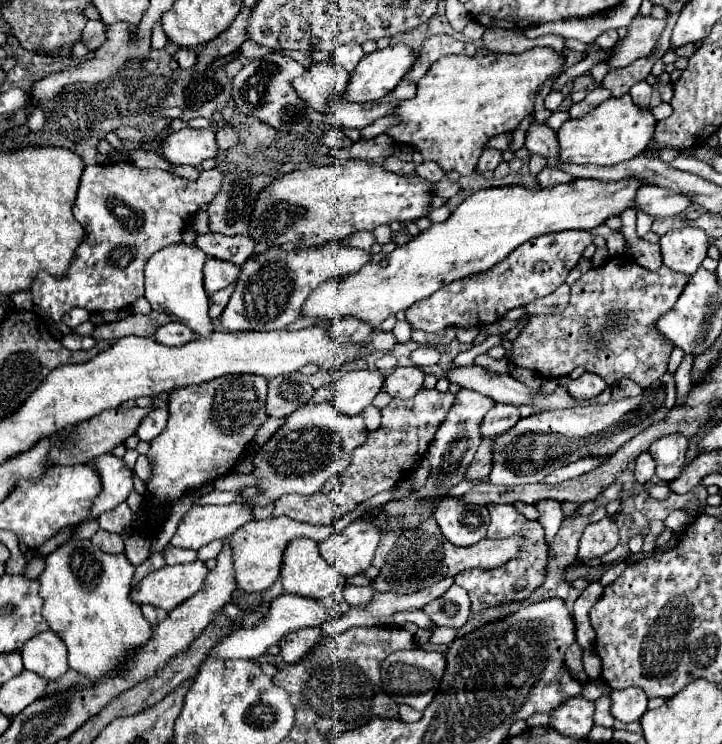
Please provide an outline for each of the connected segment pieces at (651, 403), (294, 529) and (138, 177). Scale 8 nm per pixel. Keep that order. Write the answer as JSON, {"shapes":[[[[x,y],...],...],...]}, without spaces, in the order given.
{"shapes":[[[[673,374],[661,376],[655,384],[643,390],[643,394],[635,398],[625,398],[625,400],[611,400],[609,404],[603,406],[577,406],[577,408],[567,408],[567,410],[533,410],[531,416],[521,418],[513,428],[507,432],[495,436],[493,444],[493,468],[489,474],[491,484],[501,484],[501,486],[511,486],[511,484],[537,484],[543,482],[547,474],[551,474],[555,468],[563,464],[571,464],[583,456],[607,456],[607,452],[617,452],[627,440],[655,424],[669,412],[675,404],[675,380]]],[[[287,516],[279,518],[267,518],[267,520],[251,520],[239,530],[235,530],[231,536],[227,536],[223,542],[229,544],[233,550],[233,566],[235,566],[235,582],[237,588],[243,592],[263,592],[267,590],[281,572],[281,562],[283,562],[283,548],[287,548],[287,542],[291,538],[307,536],[315,542],[323,542],[333,534],[331,526],[315,526],[307,522],[297,522]]],[[[131,162],[85,166],[77,200],[73,204],[73,216],[83,226],[85,238],[75,250],[71,268],[61,278],[55,278],[47,272],[37,274],[31,286],[33,304],[47,310],[55,322],[61,322],[61,318],[73,308],[85,308],[89,312],[105,312],[105,310],[117,312],[131,306],[137,298],[143,296],[143,280],[145,280],[143,270],[147,260],[165,246],[181,244],[181,234],[185,226],[187,228],[191,226],[191,220],[201,206],[211,204],[211,200],[219,194],[221,186],[223,186],[223,174],[215,168],[201,170],[197,180],[187,180],[157,168],[143,170],[133,166]]]]}

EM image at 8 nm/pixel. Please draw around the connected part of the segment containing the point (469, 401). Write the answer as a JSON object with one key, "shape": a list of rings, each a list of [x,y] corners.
{"shape":[[[467,388],[459,390],[459,394],[455,396],[453,408],[443,418],[443,424],[435,432],[435,440],[429,444],[427,458],[431,462],[431,476],[423,488],[419,488],[417,492],[411,494],[411,500],[415,500],[415,508],[427,506],[427,510],[431,512],[435,502],[441,502],[443,498],[447,498],[447,490],[463,480],[463,472],[467,470],[467,464],[471,464],[471,460],[481,444],[479,426],[483,422],[483,416],[493,406],[495,406],[495,402],[489,396],[483,396],[483,394],[479,394],[475,390],[467,390]]]}

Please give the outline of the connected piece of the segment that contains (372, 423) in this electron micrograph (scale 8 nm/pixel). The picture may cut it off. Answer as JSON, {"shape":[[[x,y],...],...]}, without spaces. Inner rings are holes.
{"shape":[[[367,406],[361,416],[365,418],[365,424],[369,430],[379,430],[381,428],[381,410],[375,406]]]}

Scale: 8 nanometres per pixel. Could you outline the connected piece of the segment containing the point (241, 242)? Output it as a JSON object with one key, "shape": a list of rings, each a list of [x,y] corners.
{"shape":[[[197,234],[195,246],[203,250],[209,258],[227,260],[233,264],[243,264],[255,250],[255,242],[249,236],[225,236],[225,234]]]}

